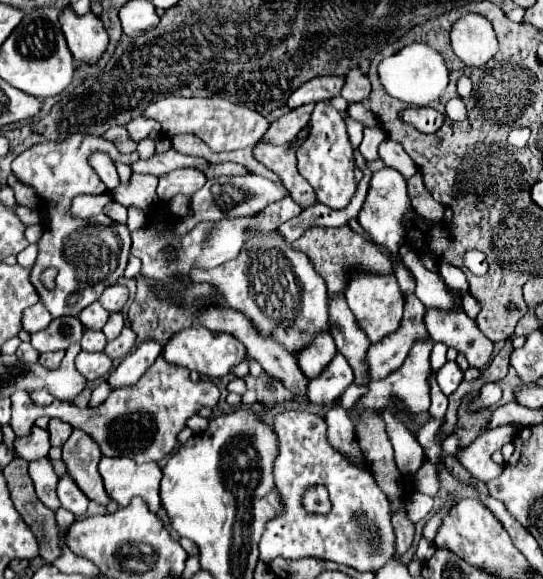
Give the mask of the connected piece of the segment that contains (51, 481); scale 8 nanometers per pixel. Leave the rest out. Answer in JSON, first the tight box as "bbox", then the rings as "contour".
{"bbox":[29,457,59,511],"contour":[[[43,457],[37,461],[29,463],[29,477],[35,485],[35,493],[41,499],[43,505],[47,505],[49,509],[57,511],[59,509],[59,499],[57,499],[57,473],[53,471],[51,459]]]}

